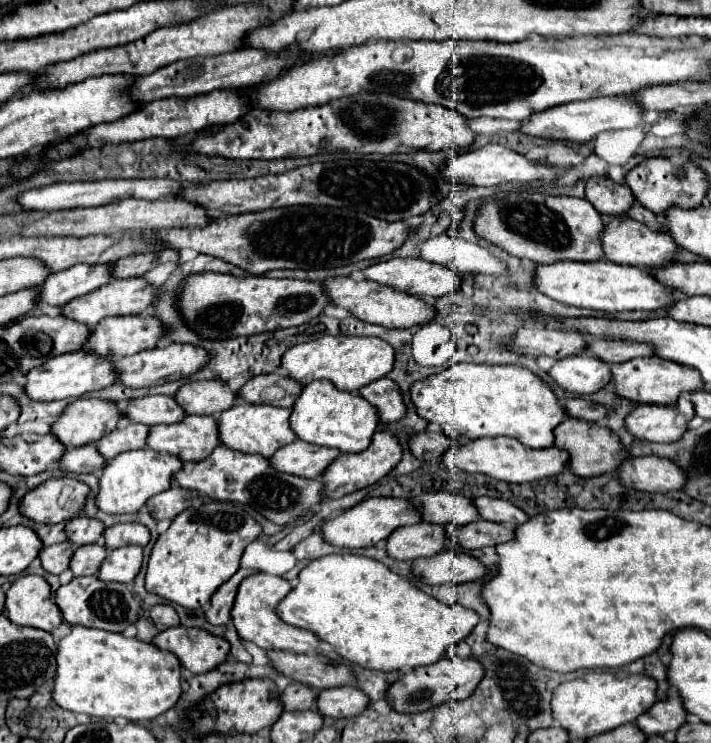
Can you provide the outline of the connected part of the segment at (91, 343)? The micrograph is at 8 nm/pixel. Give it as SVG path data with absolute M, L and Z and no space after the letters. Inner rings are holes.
M112 316L104 318L88 338L84 348L104 356L132 356L142 350L156 348L160 338L166 336L166 328L156 316Z

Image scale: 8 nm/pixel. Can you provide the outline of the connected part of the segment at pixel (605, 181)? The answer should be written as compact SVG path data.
M594 176L586 182L586 200L592 202L600 214L624 216L636 198L626 184L616 184L604 176Z

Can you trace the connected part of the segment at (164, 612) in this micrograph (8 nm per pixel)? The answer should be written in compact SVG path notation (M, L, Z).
M158 604L158 606L152 606L150 618L152 618L152 622L154 622L156 626L160 626L160 628L180 626L180 616L178 616L178 612L176 612L170 604Z

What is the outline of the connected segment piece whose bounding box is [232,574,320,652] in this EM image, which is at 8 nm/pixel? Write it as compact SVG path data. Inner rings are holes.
M254 574L254 576L244 578L244 582L238 588L234 608L232 608L232 622L234 622L240 638L250 640L266 650L290 650L290 652L316 650L320 644L320 638L314 632L286 624L276 612L278 604L284 600L286 592L290 592L290 590L292 590L292 586L288 584L288 580L284 580L280 576Z

